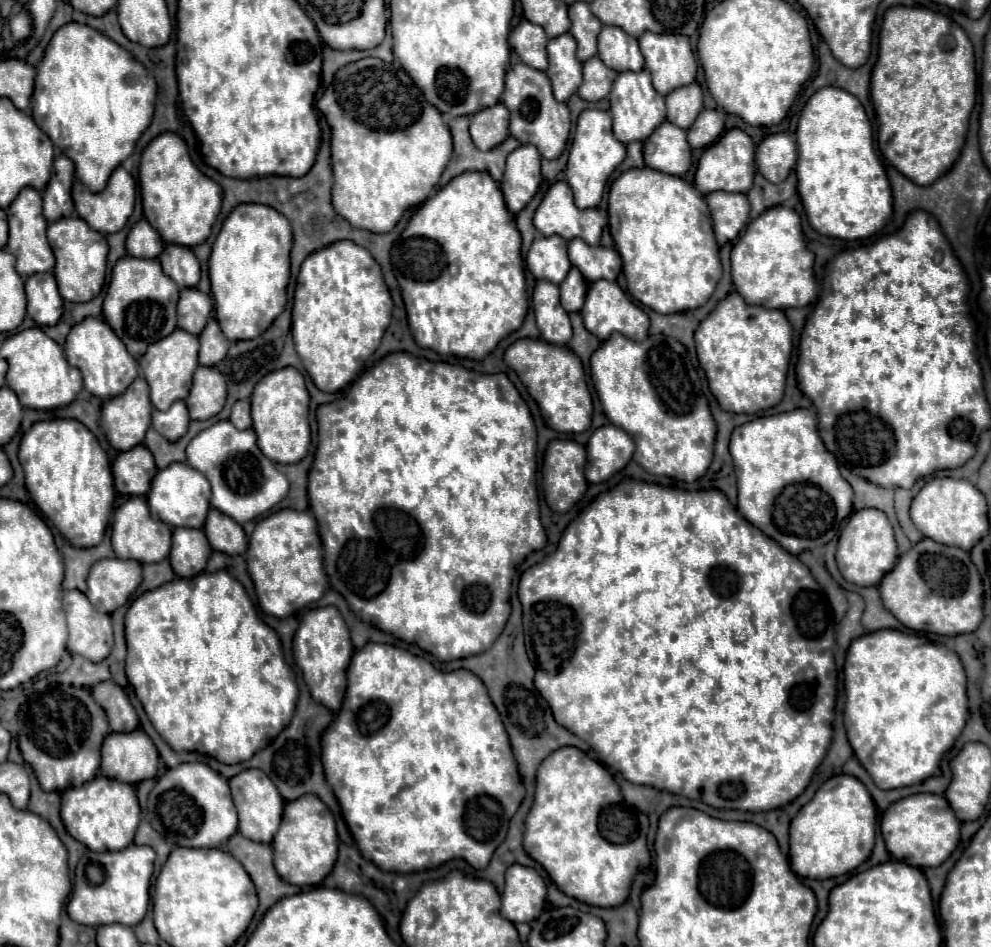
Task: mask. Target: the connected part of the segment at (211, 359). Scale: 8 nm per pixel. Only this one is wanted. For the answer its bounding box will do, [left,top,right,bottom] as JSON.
[199,317,229,367]

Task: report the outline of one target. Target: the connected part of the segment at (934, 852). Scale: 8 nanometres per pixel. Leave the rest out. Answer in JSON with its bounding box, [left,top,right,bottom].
[881,793,961,869]

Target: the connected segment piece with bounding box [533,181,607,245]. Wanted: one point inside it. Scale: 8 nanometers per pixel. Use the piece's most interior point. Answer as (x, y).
(557, 215)

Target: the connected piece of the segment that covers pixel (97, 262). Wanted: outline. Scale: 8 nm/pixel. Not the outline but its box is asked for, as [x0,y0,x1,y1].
[47,217,107,303]

